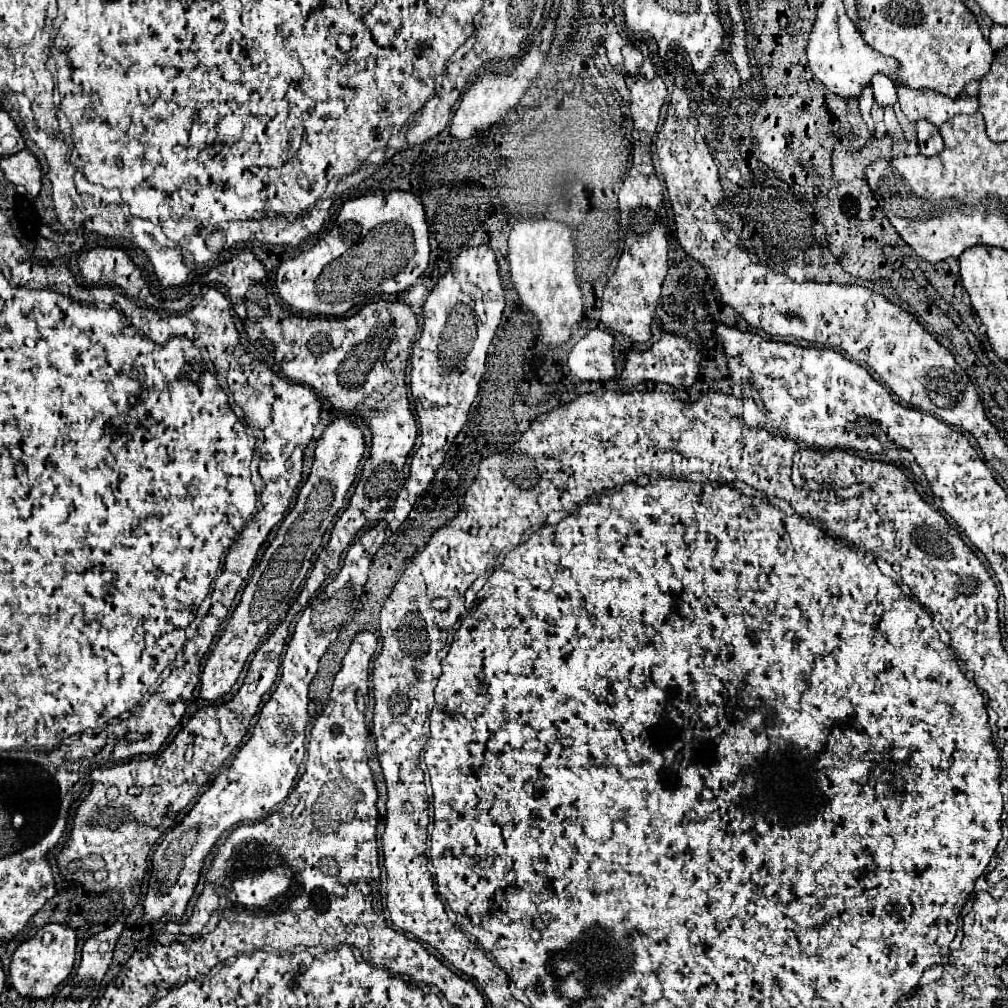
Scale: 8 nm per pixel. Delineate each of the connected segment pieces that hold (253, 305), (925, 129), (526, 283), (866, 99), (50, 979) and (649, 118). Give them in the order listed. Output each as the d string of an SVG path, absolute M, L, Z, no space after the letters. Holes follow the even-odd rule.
M236 253L236 257L228 261L228 267L220 269L220 285L226 287L232 305L236 305L234 311L244 321L244 329L250 335L250 339L252 341L264 339L264 341L272 343L272 347L276 349L276 363L280 365L282 373L288 379L316 389L316 393L326 397L332 403L332 407L348 413L348 415L360 415L364 419L364 423L368 423L372 429L372 455L364 463L364 471L358 481L358 489L352 495L348 509L336 521L330 541L318 553L314 567L310 571L310 577L304 585L304 587L320 587L324 583L324 579L328 579L328 575L340 567L342 553L348 549L348 545L354 541L354 537L364 527L370 527L378 519L380 511L386 511L394 503L394 499L402 487L404 463L406 463L406 457L408 457L410 449L414 447L414 441L418 435L418 427L416 427L416 421L414 421L414 415L412 415L410 403L408 403L408 387L404 381L410 349L412 349L412 343L414 343L416 331L418 331L418 321L416 321L416 315L412 313L412 309L404 301L374 301L374 303L368 303L366 307L362 307L356 315L338 317L338 319L292 315L292 313L286 313L284 307L280 305L280 301L274 295L274 289L270 285L270 279L268 279L268 291L264 289L266 275L268 275L266 267L256 259L256 255L238 255Z
M926 119L916 121L916 137L922 155L938 155L944 149L944 141L940 137L938 127Z
M554 219L516 223L508 237L508 263L512 285L516 287L522 303L540 321L540 341L544 345L564 345L570 339L572 325L582 317L584 309L582 289L576 279L574 243L570 227ZM562 305L568 307L564 309Z
M866 85L864 89L866 89L866 91L864 91L862 97L858 99L858 109L860 109L862 121L866 123L866 127L868 127L868 131L870 131L870 137L872 137L872 135L874 135L874 121L872 121L872 117L870 117L870 109L872 109L874 99L872 99L872 89L870 89L870 85Z
M50 923L44 925L32 939L18 945L16 953L12 955L10 965L10 981L12 987L24 997L52 997L56 987L70 975L76 957L76 935L70 927Z
M626 76L626 85L631 92L634 131L638 131L635 139L649 145L653 134L647 134L644 131L656 131L658 115L667 97L667 88L660 76L651 81L644 77Z

